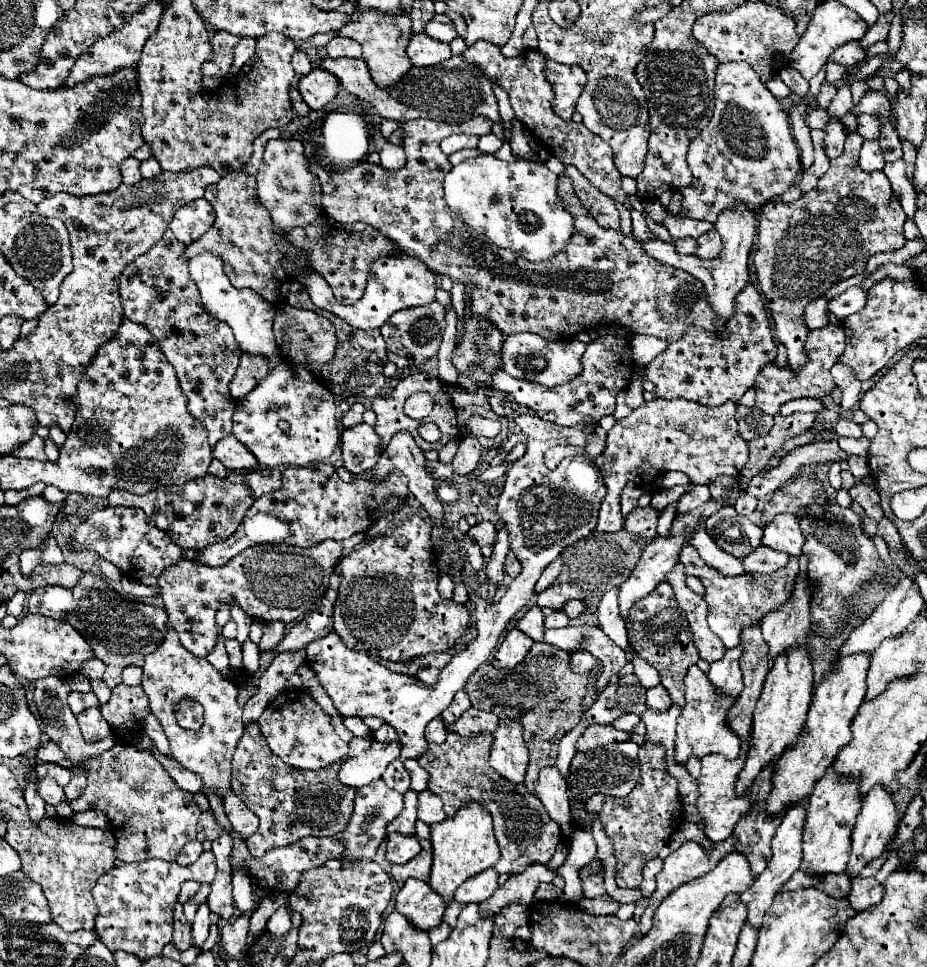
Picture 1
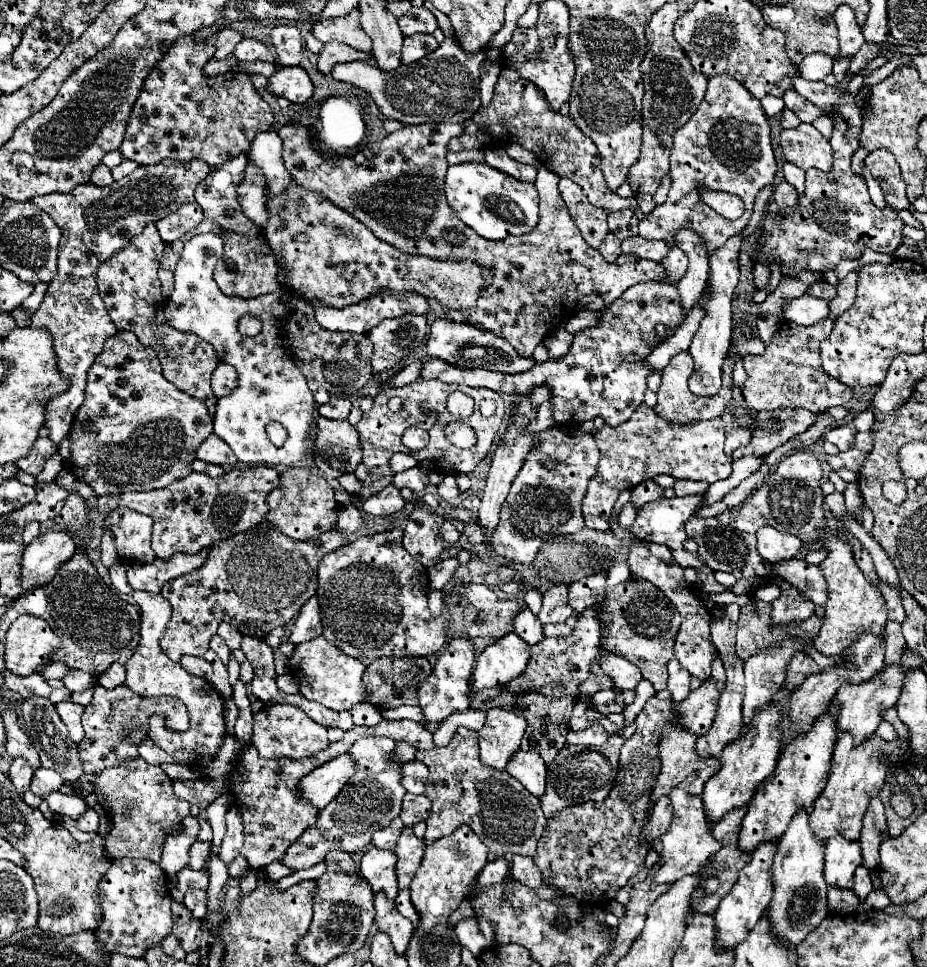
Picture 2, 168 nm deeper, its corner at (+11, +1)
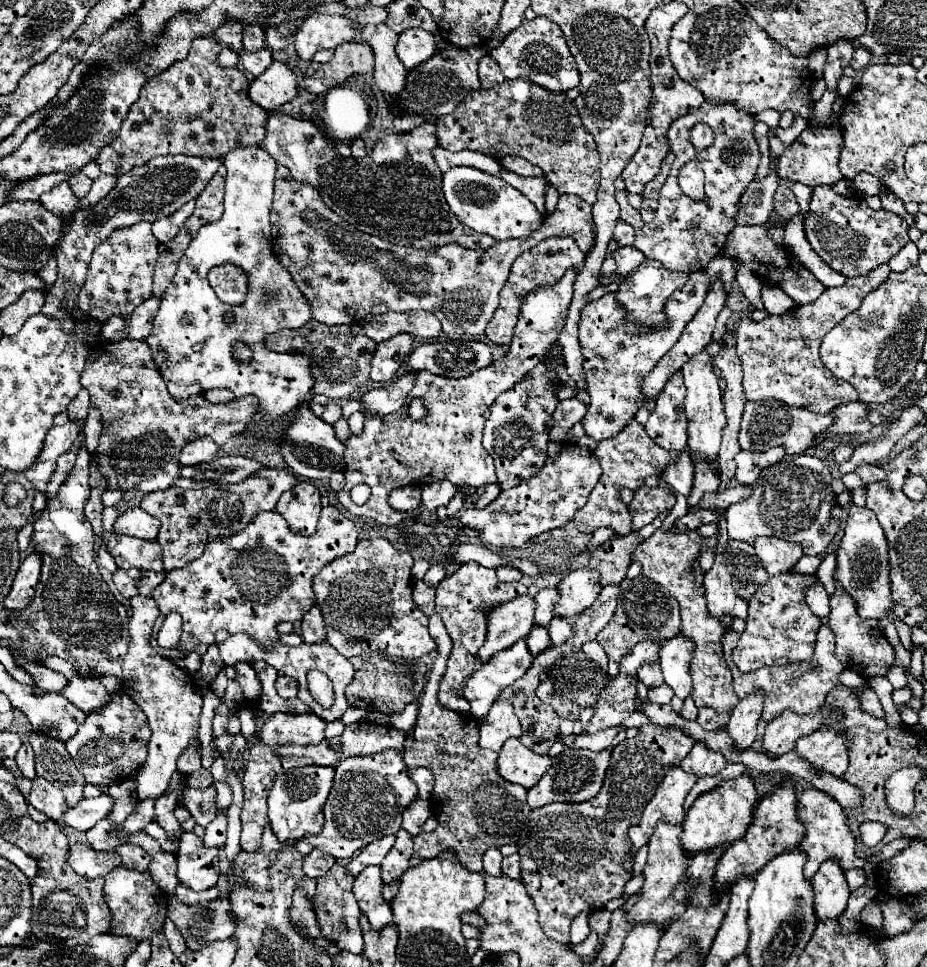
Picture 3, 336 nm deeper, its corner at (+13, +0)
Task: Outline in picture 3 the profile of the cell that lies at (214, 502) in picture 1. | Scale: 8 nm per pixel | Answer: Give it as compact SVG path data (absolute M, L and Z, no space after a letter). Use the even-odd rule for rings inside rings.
M263 468L241 484L221 484L203 490L169 488L169 490L157 490L153 494L147 494L141 500L141 508L161 522L157 540L163 548L165 570L183 568L185 564L189 564L191 560L203 554L205 544L211 538L233 536L235 532L243 530L257 512L275 510L279 496L285 490L291 490L295 482L297 478L289 470Z

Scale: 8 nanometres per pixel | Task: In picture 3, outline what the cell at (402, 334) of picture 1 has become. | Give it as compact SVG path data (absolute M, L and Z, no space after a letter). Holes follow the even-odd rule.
M397 334L389 342L379 342L371 360L371 380L389 382L397 374L399 366L413 350L413 338L409 334Z

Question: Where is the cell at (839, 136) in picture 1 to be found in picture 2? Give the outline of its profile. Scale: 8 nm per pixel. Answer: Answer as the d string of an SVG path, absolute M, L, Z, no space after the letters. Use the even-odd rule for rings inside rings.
M801 123L795 129L787 129L781 133L781 147L785 159L799 165L801 169L817 167L821 171L829 171L833 151L829 139L823 137L811 123Z

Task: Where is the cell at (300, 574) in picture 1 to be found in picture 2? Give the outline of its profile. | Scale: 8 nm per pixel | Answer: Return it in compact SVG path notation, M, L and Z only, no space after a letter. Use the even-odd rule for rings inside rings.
M251 529L247 533L239 533L231 539L223 539L211 547L209 559L195 571L185 573L183 577L175 577L175 581L167 581L163 585L161 595L171 603L173 615L167 625L167 631L163 635L161 647L169 655L171 661L179 661L185 655L205 655L209 649L209 641L215 635L221 621L227 621L235 625L243 635L251 635L257 639L265 639L271 629L279 625L287 625L303 607L303 603L315 595L317 591L317 565L319 561L339 549L345 543L345 539L339 535L337 529L331 529L331 533L323 533L323 537L307 539L307 541L293 541L285 537L283 533L275 529Z

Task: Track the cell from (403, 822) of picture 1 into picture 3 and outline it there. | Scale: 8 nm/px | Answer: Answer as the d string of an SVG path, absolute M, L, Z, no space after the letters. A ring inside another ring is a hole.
M385 836L385 838L377 840L377 842L371 842L369 846L365 846L365 850L357 852L357 854L349 860L349 864L345 866L347 874L355 876L355 874L363 872L367 866L379 866L381 860L383 860L383 858L387 856L387 852L391 850L393 842L395 842L395 836Z

